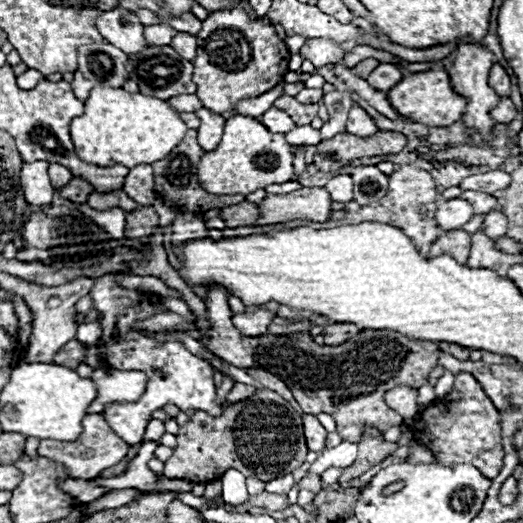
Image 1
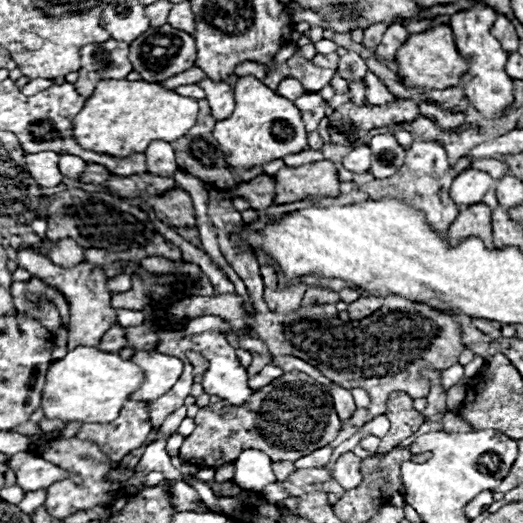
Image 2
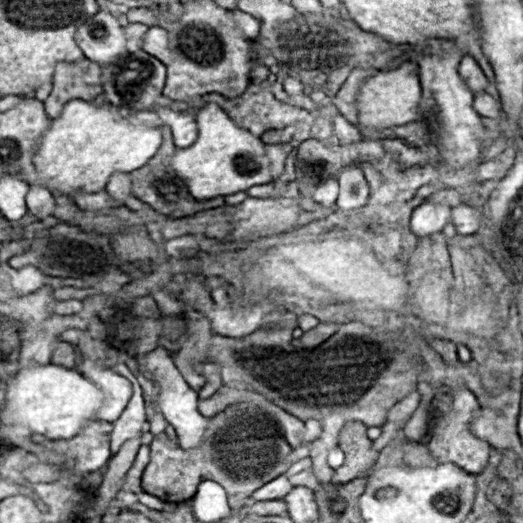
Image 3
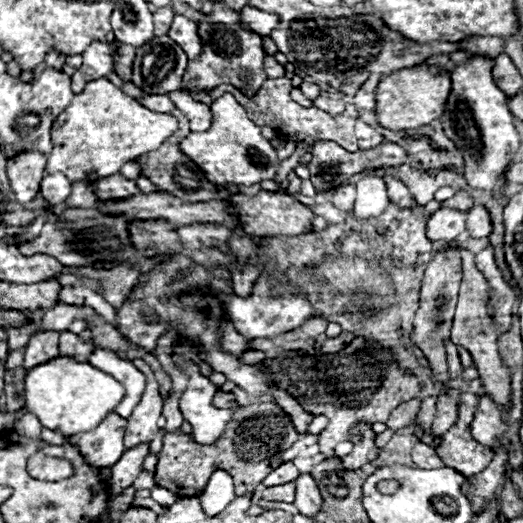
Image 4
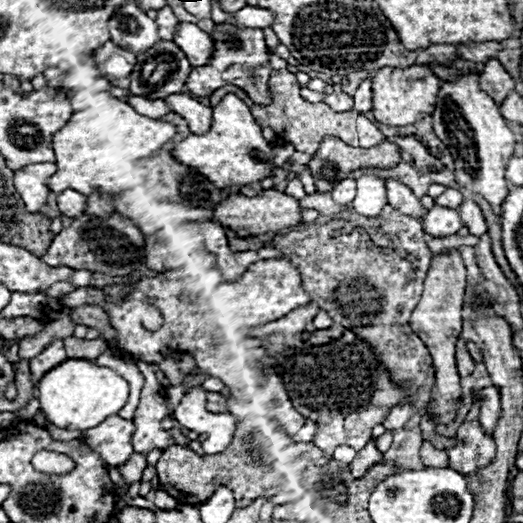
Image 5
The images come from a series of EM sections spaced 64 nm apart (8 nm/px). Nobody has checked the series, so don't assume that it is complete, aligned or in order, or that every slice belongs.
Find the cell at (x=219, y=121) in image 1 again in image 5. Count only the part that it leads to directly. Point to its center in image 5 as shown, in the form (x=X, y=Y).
(x=200, y=117)

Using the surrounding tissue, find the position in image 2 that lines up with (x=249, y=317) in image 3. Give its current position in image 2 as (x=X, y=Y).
(x=294, y=291)

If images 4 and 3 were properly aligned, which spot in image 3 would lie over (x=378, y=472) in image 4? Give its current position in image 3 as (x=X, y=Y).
(x=376, y=482)

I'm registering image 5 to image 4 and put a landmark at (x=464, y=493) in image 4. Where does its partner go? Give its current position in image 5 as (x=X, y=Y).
(x=470, y=488)

